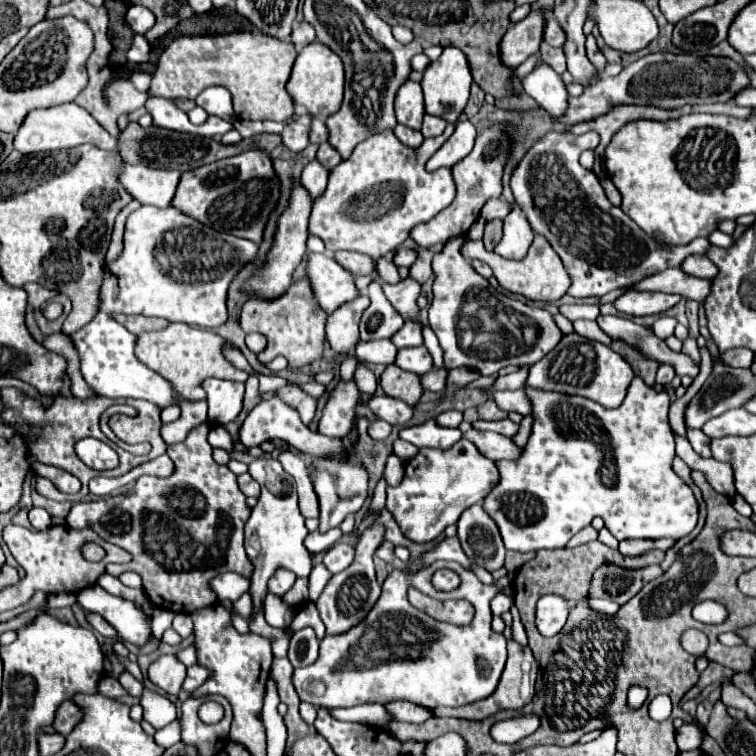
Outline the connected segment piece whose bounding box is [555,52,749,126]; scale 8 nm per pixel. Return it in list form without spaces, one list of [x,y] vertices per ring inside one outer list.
[[[647,54],[637,62],[623,68],[615,78],[605,76],[597,84],[583,90],[579,98],[567,98],[567,110],[555,118],[561,124],[577,124],[601,116],[611,104],[645,104],[657,108],[679,108],[683,104],[705,104],[705,102],[731,102],[731,98],[747,88],[749,78],[745,70],[729,58],[697,58],[685,54]]]

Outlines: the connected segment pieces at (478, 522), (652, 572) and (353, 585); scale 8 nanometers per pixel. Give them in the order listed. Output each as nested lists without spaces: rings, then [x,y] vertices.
[[[481,504],[467,508],[457,522],[457,538],[473,564],[495,572],[503,566],[505,546],[495,522],[483,512]]]
[[[601,564],[593,572],[589,596],[607,598],[617,604],[625,604],[627,600],[631,600],[631,596],[635,596],[639,592],[639,588],[643,588],[643,584],[647,584],[649,580],[653,580],[655,576],[661,576],[661,574],[663,574],[663,570],[655,564],[637,568],[637,570],[629,570],[629,568],[615,566],[615,564]]]
[[[373,524],[365,528],[359,536],[359,542],[355,546],[355,562],[345,568],[339,574],[333,574],[331,580],[327,582],[325,590],[321,592],[321,620],[327,628],[327,634],[339,634],[347,632],[347,628],[353,628],[367,616],[367,612],[373,608],[377,598],[381,596],[381,586],[375,580],[375,568],[373,568],[373,554],[381,546],[385,536],[385,526],[383,524]]]

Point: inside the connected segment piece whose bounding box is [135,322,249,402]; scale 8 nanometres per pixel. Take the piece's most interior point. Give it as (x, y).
(184, 355)

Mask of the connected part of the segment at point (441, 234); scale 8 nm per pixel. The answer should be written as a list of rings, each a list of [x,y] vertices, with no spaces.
[[[493,124],[493,126],[485,128],[481,134],[477,134],[471,154],[465,156],[465,160],[461,160],[453,168],[453,182],[457,186],[455,200],[449,204],[449,208],[441,210],[429,222],[417,224],[409,234],[411,240],[415,240],[415,244],[421,248],[431,248],[435,244],[445,244],[455,236],[467,236],[469,228],[479,218],[483,204],[489,198],[501,196],[501,192],[503,192],[501,178],[503,178],[503,170],[511,158],[511,148],[513,148],[513,138],[511,138],[511,126],[507,126],[507,124]]]

